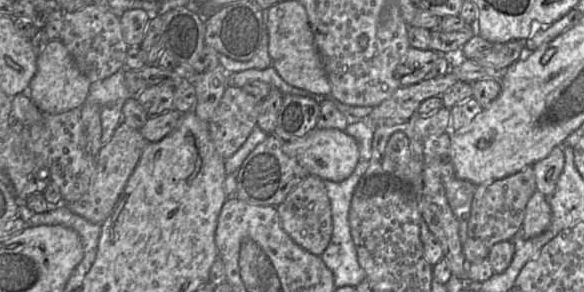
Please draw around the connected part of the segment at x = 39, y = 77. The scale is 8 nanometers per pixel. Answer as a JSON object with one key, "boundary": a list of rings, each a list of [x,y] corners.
{"boundary":[[[54,39],[37,56],[36,72],[28,88],[31,100],[43,114],[58,114],[80,109],[86,101],[90,85],[91,81],[78,69],[66,46]]]}

